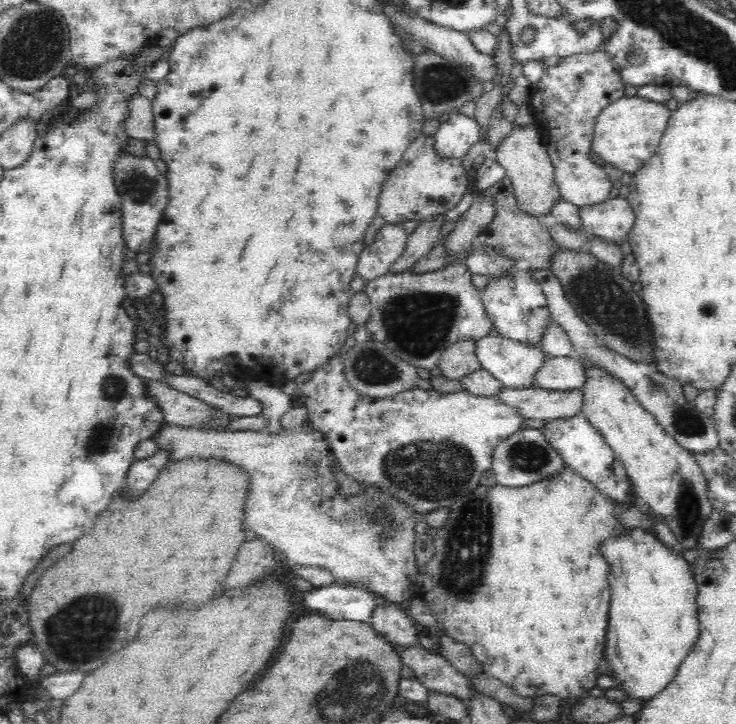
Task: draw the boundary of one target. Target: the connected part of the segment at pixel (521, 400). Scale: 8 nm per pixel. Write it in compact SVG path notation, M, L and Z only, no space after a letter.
M536 386L522 390L504 388L497 396L508 404L515 405L524 418L551 421L582 414L583 389L562 392Z

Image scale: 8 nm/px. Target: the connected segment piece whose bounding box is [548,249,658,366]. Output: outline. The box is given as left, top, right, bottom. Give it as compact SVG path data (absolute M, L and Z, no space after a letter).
M562 249L553 254L552 266L548 270L563 284L566 298L594 331L598 343L630 360L657 366L656 336L652 333L649 316L646 316L643 297L632 288L632 282L622 277L619 268L599 262L591 252L586 254L584 251Z

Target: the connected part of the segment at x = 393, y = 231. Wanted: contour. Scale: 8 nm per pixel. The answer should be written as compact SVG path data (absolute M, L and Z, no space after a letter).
M385 225L376 234L374 242L366 245L358 256L357 273L365 284L387 275L393 263L406 249L408 234L402 225Z

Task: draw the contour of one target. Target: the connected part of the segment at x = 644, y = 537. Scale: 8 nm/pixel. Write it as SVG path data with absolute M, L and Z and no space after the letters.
M622 528L620 532L612 532L612 536L605 537L601 541L600 555L604 557L604 560L608 563L609 573L609 587L611 590L612 598L610 602L610 620L608 620L608 662L607 666L612 670L612 677L618 680L619 688L628 695L628 699L644 699L644 701L650 701L656 694L664 691L666 685L673 680L672 676L676 674L676 670L682 660L690 650L692 650L693 644L696 642L698 632L698 615L696 612L696 596L697 596L697 584L695 581L695 575L691 571L691 565L682 557L682 552L675 548L668 548L661 544L656 539L656 534L652 532L646 532L642 528Z

